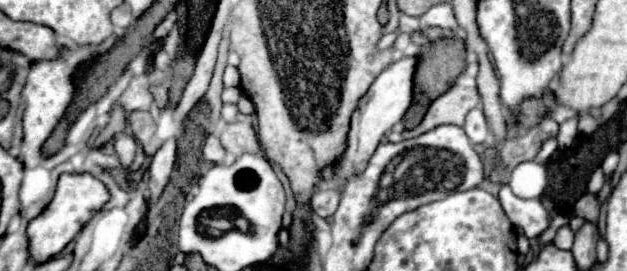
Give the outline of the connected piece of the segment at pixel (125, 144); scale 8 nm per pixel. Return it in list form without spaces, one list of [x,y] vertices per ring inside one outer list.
[[[121,134],[115,138],[115,152],[117,152],[117,158],[123,166],[129,166],[135,158],[135,138],[129,136],[129,134]]]

